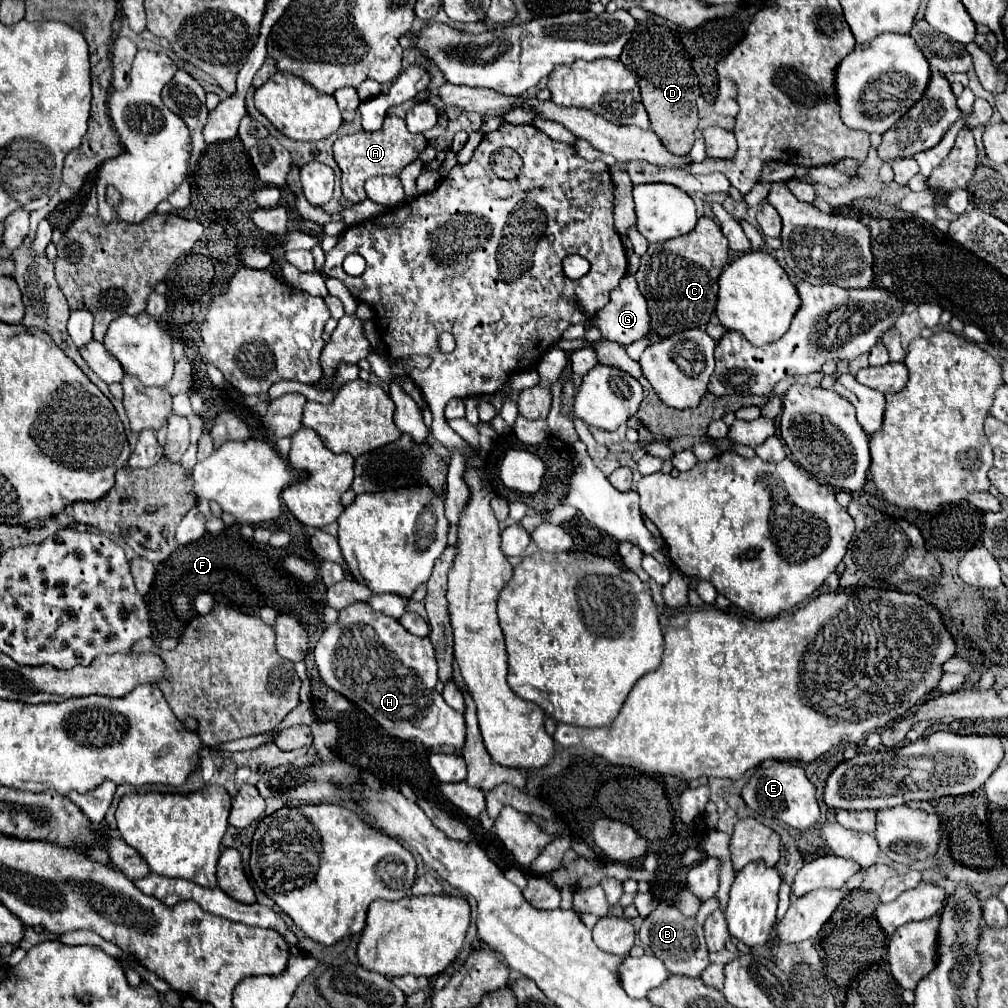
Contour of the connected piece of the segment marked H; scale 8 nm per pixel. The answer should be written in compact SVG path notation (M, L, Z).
M352 603L320 637L314 659L324 683L372 715L390 735L420 741L426 747L462 747L464 717L436 691L436 657L428 637L408 633L396 619L374 611L366 603Z

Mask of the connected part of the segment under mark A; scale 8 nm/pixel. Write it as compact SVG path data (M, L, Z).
M388 115L382 129L374 133L358 131L346 137L336 139L334 143L334 159L342 169L342 193L348 201L360 203L366 199L364 183L374 175L398 175L406 165L410 165L418 155L428 147L428 139L424 135L412 135L406 129L404 119L396 115Z

